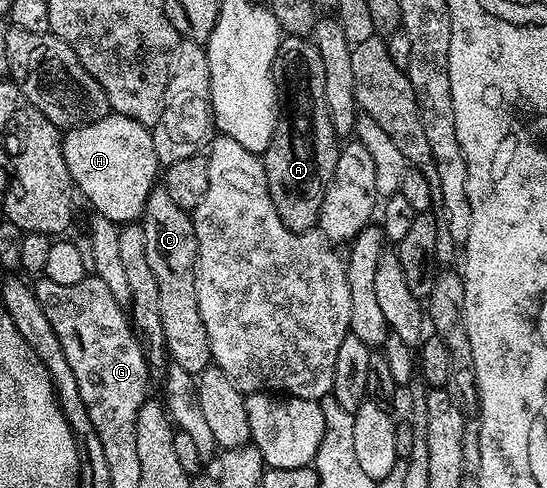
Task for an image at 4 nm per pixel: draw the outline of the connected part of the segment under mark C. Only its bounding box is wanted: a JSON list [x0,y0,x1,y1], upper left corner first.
[141,185,213,377]

